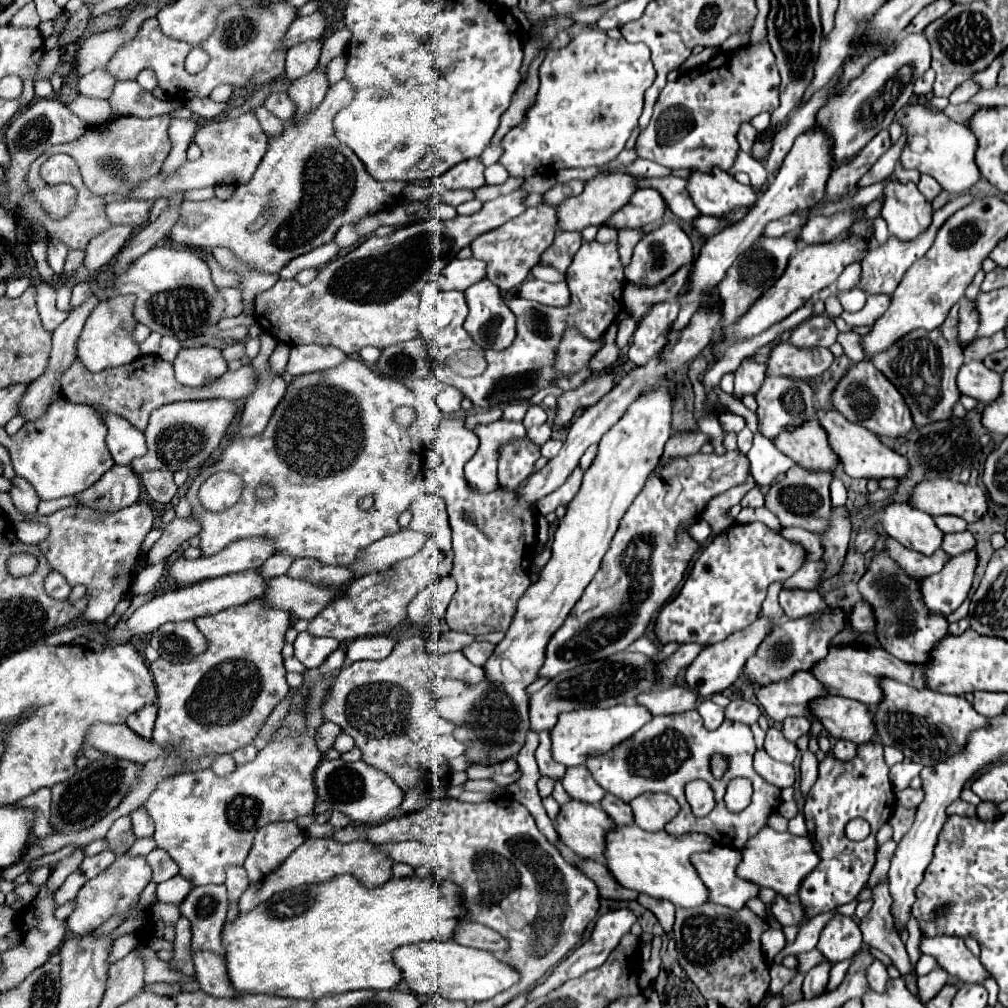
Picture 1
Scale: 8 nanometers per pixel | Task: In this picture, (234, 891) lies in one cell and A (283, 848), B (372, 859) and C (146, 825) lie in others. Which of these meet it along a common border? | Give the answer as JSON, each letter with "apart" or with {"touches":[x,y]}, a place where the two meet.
{"A":{"touches":[246,873]},"B":{"touches":[243,891]},"C":"apart"}

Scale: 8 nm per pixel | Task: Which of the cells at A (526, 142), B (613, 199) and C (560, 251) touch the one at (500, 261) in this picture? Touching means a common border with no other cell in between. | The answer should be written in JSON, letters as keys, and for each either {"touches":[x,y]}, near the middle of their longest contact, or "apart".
{"A":"apart","B":{"touches":[556,219]},"C":{"touches":[547,247]}}

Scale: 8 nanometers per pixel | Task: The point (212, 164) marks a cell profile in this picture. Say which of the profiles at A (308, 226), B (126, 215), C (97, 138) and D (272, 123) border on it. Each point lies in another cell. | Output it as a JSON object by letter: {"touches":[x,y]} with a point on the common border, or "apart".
{"A":{"touches":[260,162]},"B":{"touches":[130,198]},"C":{"touches":[132,188]},"D":{"touches":[260,126]}}

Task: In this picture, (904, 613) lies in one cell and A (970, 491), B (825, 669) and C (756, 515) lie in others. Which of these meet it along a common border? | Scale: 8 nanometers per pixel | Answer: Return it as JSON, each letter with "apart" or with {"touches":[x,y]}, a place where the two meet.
{"A":"apart","B":{"touches":[898,658]},"C":"apart"}

